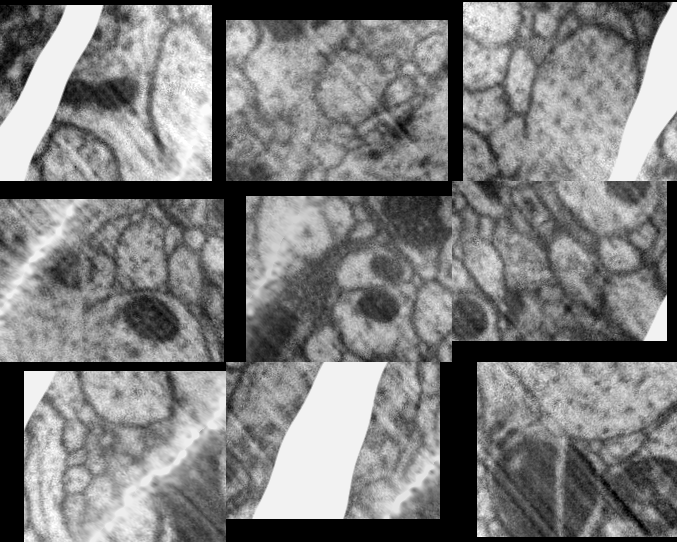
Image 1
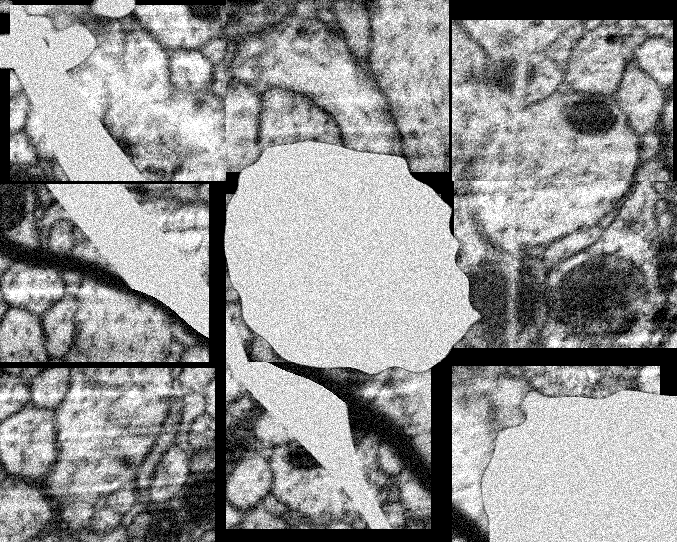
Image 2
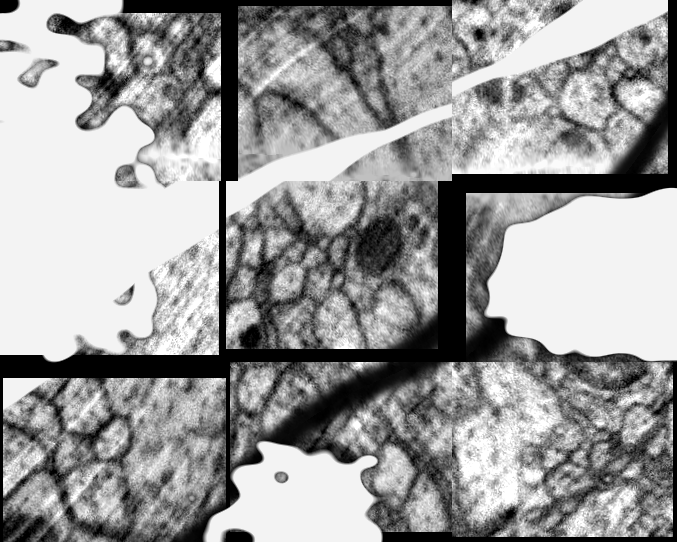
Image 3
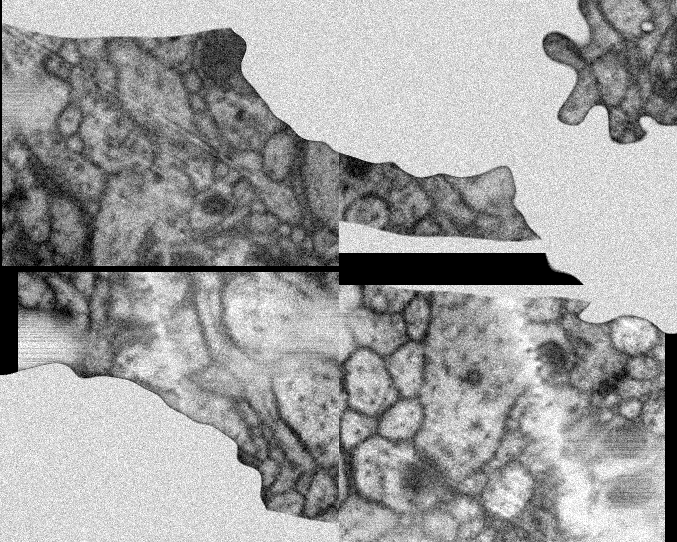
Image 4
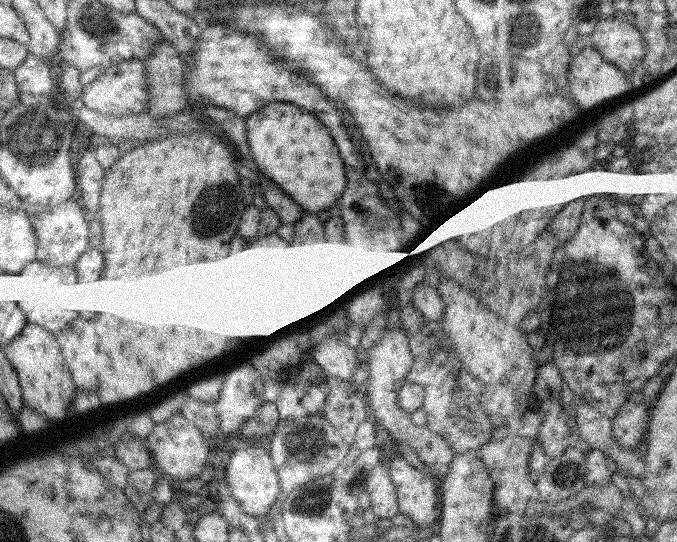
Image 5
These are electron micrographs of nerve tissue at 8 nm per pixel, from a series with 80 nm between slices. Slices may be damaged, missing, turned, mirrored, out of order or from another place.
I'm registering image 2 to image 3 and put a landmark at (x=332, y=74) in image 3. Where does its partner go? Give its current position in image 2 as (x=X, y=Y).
(x=327, y=58)

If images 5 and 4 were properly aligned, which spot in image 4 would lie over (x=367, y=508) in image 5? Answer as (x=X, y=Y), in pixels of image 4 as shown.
(x=18, y=230)

